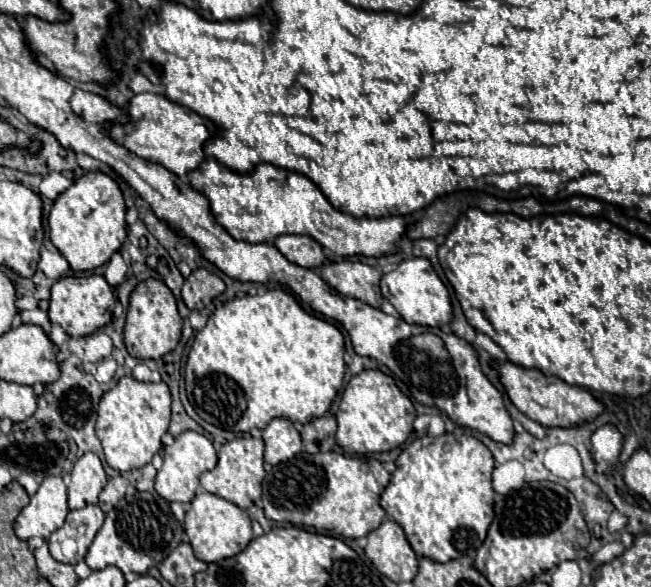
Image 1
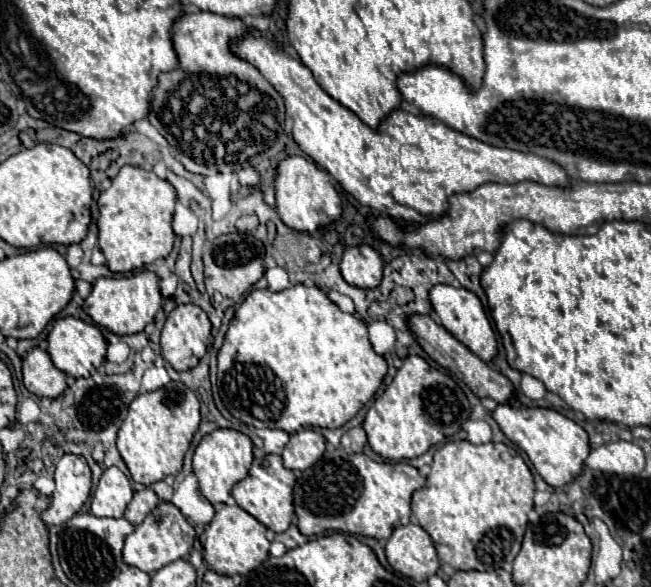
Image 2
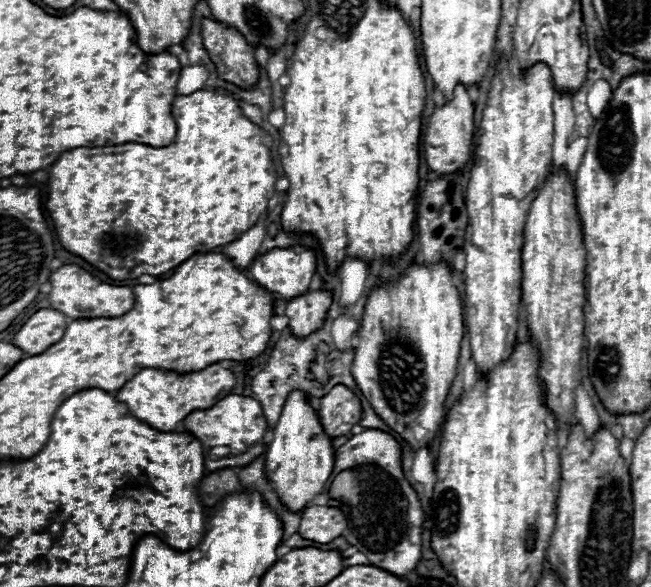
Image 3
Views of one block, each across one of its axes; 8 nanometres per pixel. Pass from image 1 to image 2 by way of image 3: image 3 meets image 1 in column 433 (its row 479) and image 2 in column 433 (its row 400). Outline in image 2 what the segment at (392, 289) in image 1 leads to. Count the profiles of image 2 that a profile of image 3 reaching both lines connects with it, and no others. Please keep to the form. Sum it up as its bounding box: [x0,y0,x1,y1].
[430,284,498,362]

